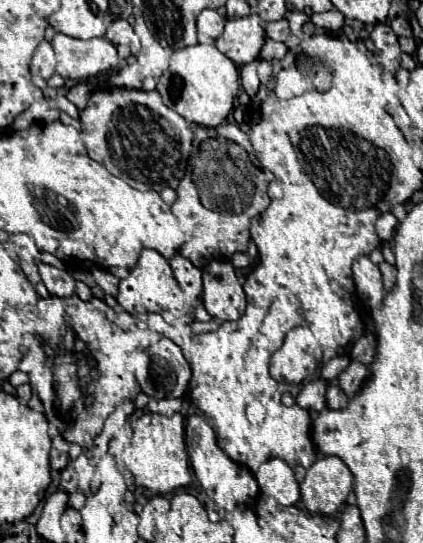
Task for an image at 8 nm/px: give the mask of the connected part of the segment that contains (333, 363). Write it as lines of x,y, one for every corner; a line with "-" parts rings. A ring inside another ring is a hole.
333,357
331,361
327,361
327,363
323,365
321,377
323,377
325,381
333,381
333,379
339,377
339,373
341,373
349,363
351,363
349,357

